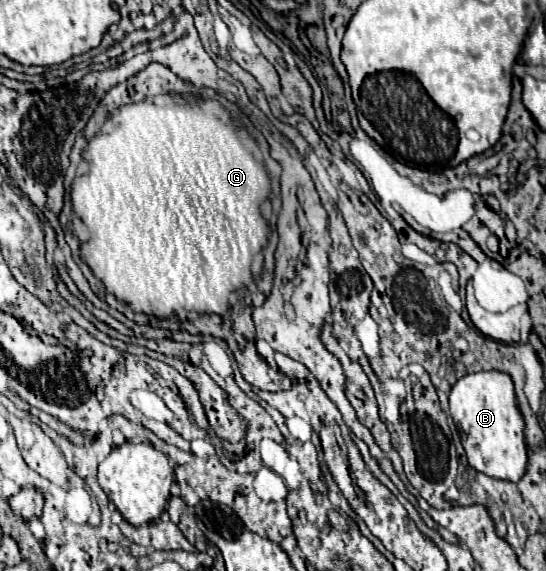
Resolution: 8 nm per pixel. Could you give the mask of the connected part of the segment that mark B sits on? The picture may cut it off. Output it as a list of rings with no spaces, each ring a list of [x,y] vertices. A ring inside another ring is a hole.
[[[486,370],[462,376],[450,392],[450,416],[458,428],[470,466],[498,480],[518,482],[528,464],[524,418],[516,402],[514,382],[506,372]]]

